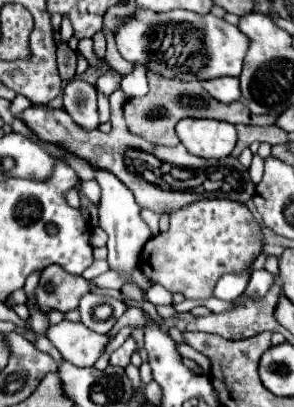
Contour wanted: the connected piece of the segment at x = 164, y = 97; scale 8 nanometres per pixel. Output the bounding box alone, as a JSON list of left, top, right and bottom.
[123,71,253,143]

